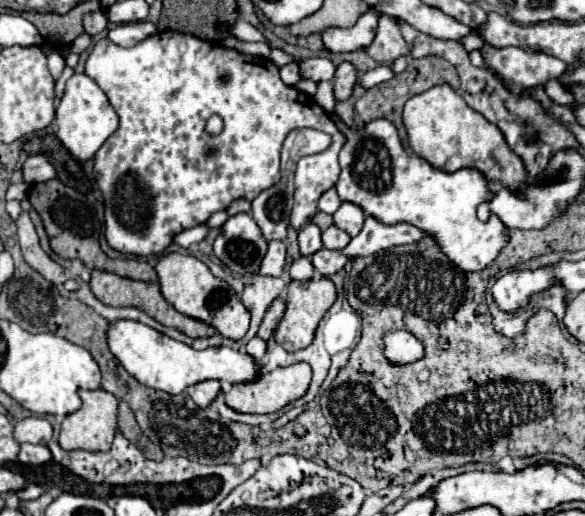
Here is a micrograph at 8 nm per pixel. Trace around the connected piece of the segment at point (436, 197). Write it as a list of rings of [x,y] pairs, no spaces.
[[[335,117],[337,127],[347,135],[347,143],[339,153],[339,165],[341,165],[341,177],[335,185],[341,201],[349,201],[359,205],[367,215],[373,215],[381,219],[383,223],[409,223],[421,231],[425,231],[429,237],[435,239],[439,249],[445,253],[445,257],[459,267],[465,273],[481,271],[491,265],[491,261],[501,253],[501,249],[507,245],[507,227],[497,215],[491,215],[487,223],[479,221],[477,207],[485,201],[491,201],[495,197],[495,191],[491,189],[491,181],[477,169],[459,169],[455,173],[445,173],[433,169],[425,159],[409,155],[401,143],[397,129],[387,119],[377,119],[373,123],[367,123],[363,131],[349,129],[343,125],[339,117]]]

